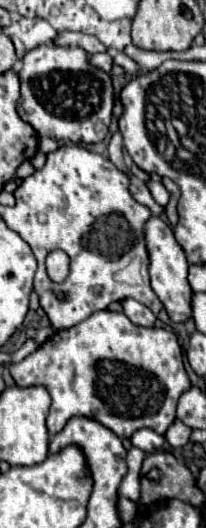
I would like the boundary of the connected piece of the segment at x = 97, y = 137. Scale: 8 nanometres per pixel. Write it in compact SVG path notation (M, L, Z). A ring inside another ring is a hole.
M39 46L25 54L23 68L19 72L21 78L21 98L19 98L19 116L29 122L37 134L71 140L75 144L97 144L105 138L111 112L113 112L113 86L111 76L99 68L89 64L85 50L81 48L63 48L63 46Z

